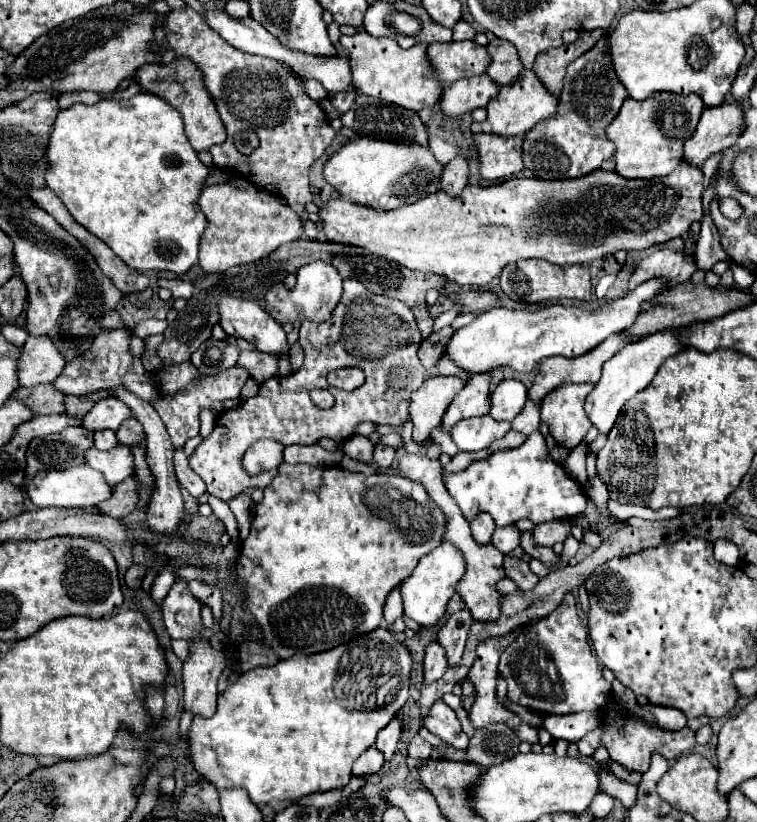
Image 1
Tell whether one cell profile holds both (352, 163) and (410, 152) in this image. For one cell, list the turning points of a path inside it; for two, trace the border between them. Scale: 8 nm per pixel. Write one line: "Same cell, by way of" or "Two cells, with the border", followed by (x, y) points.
Same cell, by way of (356, 163)

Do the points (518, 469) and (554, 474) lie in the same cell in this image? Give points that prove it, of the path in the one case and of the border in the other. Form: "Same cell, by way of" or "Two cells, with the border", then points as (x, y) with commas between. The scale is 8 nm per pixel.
Same cell, by way of (536, 477)

